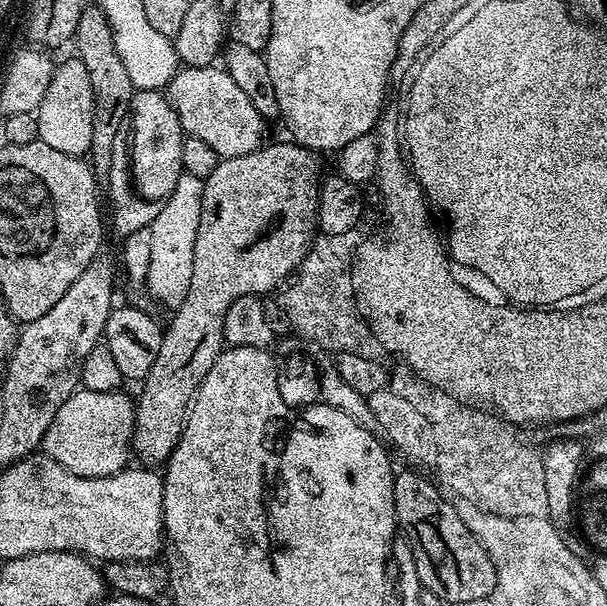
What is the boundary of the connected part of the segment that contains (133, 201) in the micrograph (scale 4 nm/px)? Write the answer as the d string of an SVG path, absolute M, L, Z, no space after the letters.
M138 90L130 99L128 113L128 128L130 124L130 176L134 179L134 188L146 200L138 196L126 196L114 204L114 228L119 237L125 238L134 231L149 229L157 214L159 205L155 202L165 201L175 190L177 179L183 174L182 170L182 142L184 133L182 123L176 110L170 105L169 99L158 90Z

